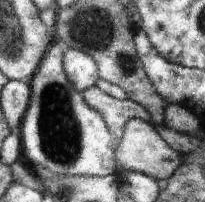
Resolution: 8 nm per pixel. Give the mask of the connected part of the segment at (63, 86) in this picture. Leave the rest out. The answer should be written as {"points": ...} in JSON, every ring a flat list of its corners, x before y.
{"points":[[55,39,30,81,28,108,17,132,32,165,46,169,52,177,113,174,117,169,113,136,100,113,86,103,82,92,68,80,63,69,63,51]]}

